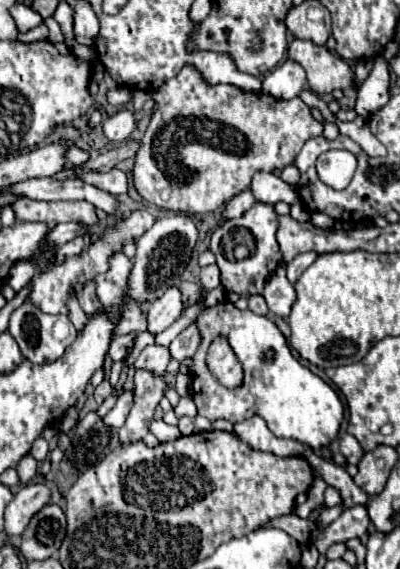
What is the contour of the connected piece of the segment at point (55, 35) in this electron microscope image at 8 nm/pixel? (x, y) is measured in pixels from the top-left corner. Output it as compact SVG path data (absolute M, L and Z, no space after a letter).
M45 18L43 24L49 28L49 42L57 44L57 42L63 42L63 34L59 30L59 24L53 20L53 18Z

